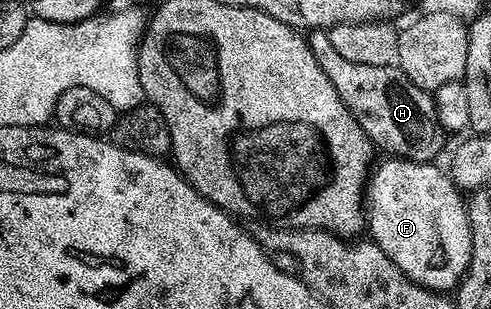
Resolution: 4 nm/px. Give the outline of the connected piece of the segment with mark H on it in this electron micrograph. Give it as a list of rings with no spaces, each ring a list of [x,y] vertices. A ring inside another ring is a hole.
[[[317,29],[308,36],[309,48],[315,53],[315,61],[319,61],[319,67],[327,77],[331,77],[331,85],[339,93],[339,97],[347,105],[347,109],[359,121],[359,125],[367,133],[374,148],[386,147],[390,156],[398,159],[410,159],[413,163],[433,163],[436,155],[445,147],[445,135],[447,128],[441,122],[440,113],[437,111],[436,98],[430,92],[419,89],[415,81],[407,77],[400,67],[384,67],[383,65],[359,65],[355,61],[347,61],[339,52],[331,46],[328,34],[324,30]]]

